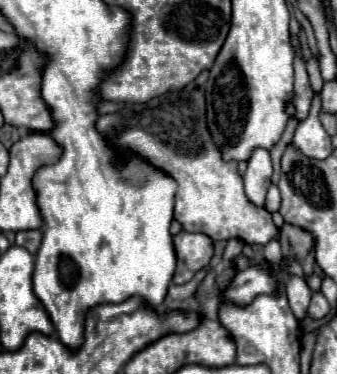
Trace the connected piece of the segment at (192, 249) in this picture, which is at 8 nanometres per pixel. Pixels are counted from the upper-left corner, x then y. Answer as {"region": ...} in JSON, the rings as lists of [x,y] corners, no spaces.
{"region":[[[181,231],[173,237],[173,245],[177,253],[177,271],[173,283],[177,285],[191,281],[193,275],[207,267],[213,257],[213,241],[203,233]]]}

